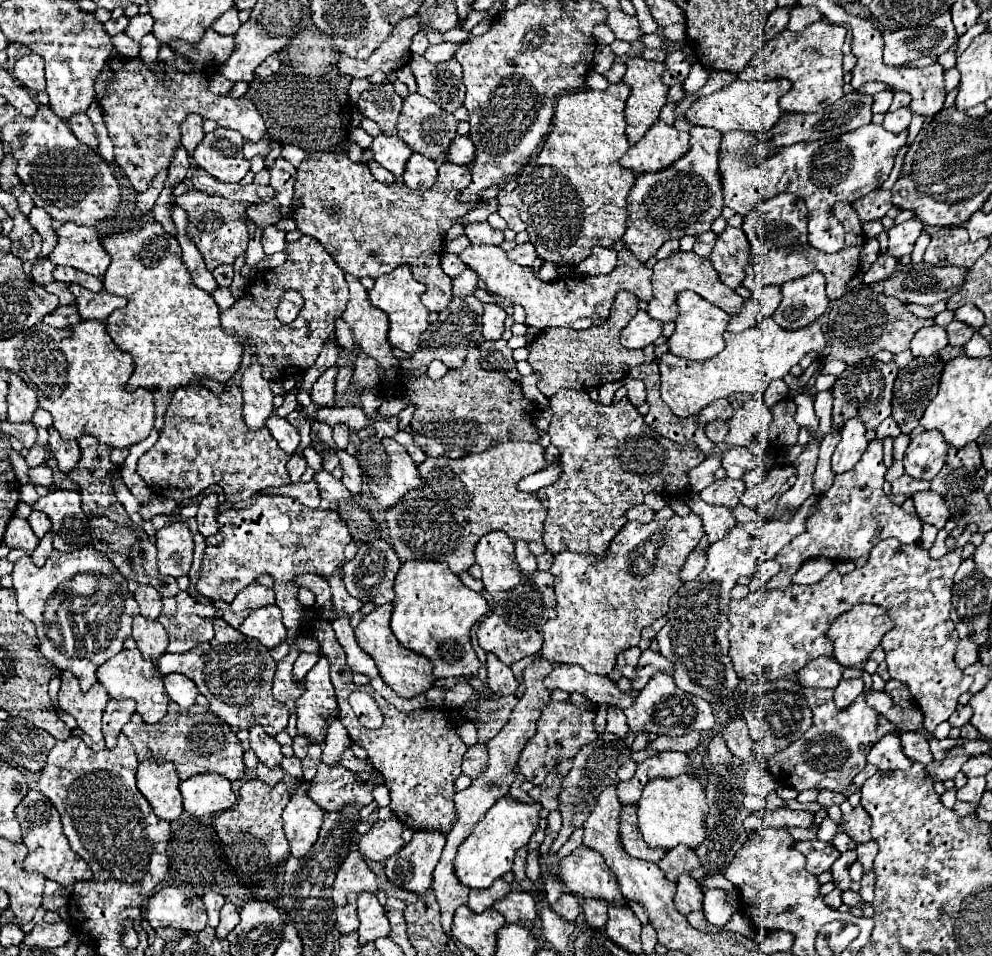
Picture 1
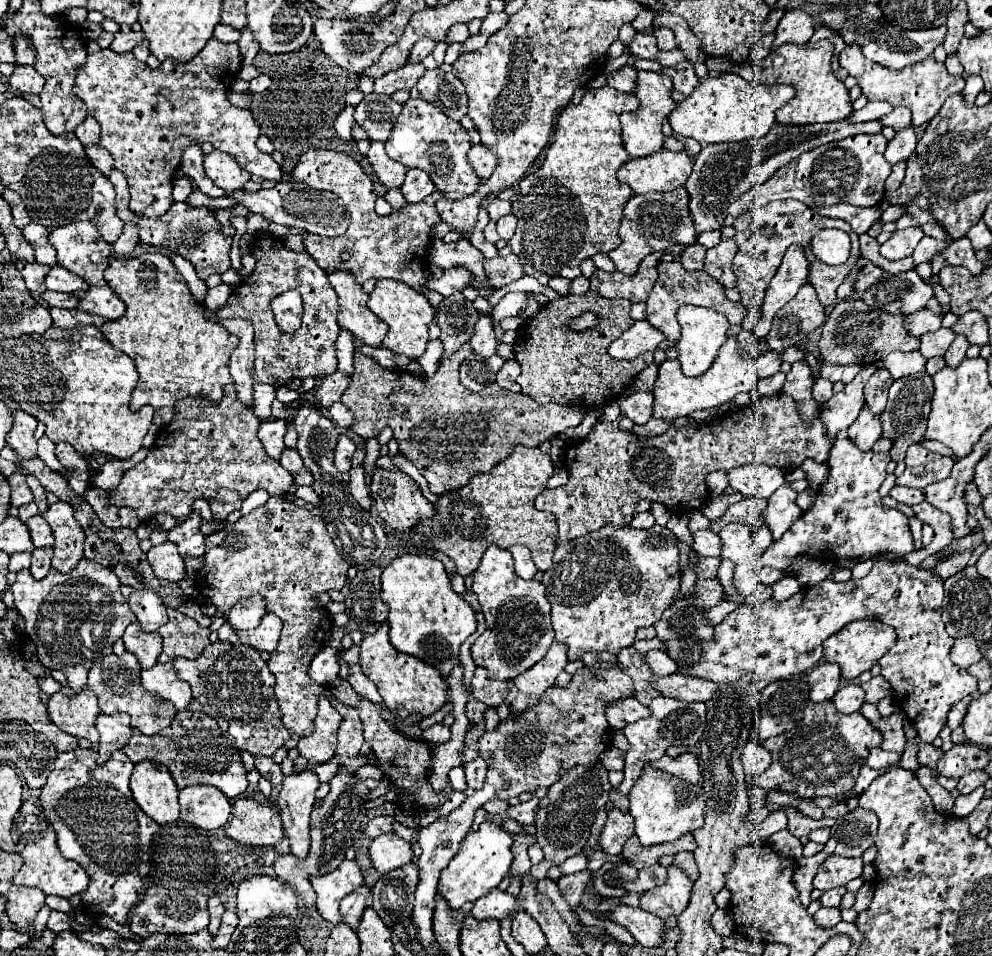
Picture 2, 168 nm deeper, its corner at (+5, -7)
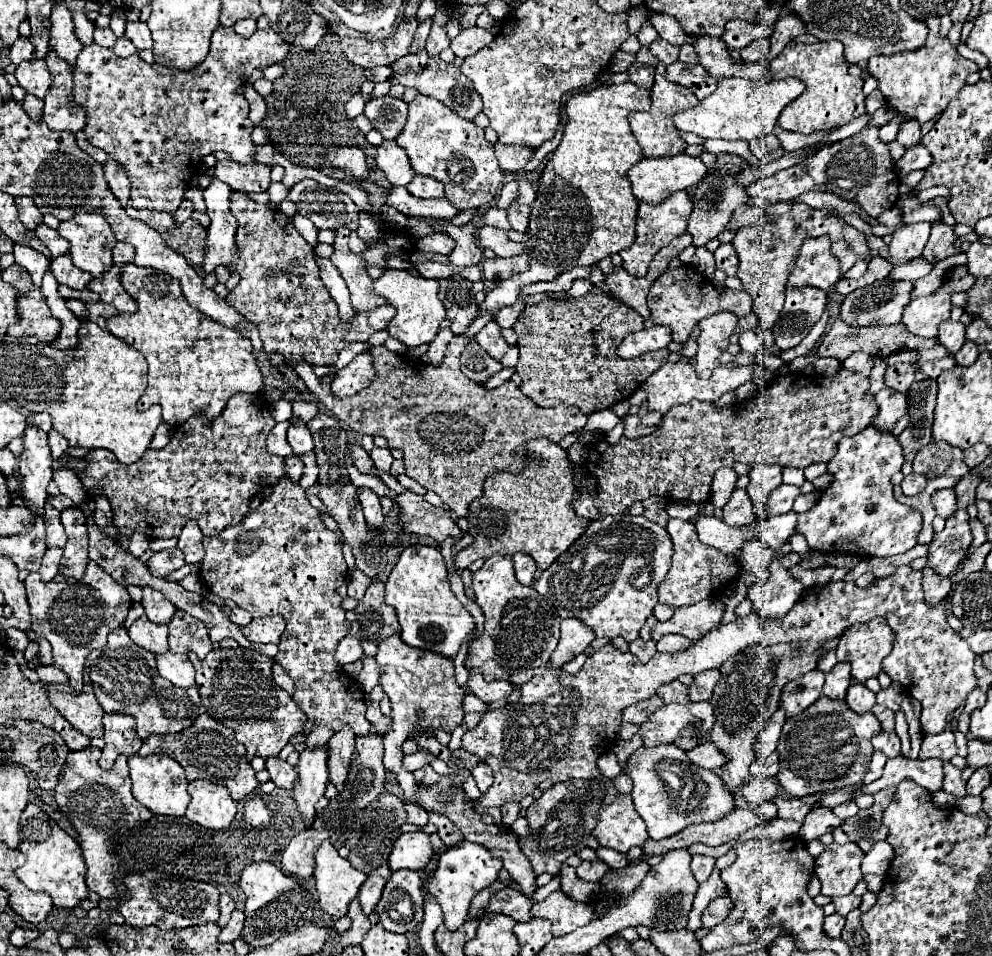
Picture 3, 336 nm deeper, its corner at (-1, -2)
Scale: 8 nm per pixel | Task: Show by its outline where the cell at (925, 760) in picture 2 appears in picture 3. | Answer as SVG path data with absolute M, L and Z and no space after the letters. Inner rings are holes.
M943 762L943 790L951 792L959 798L963 798L967 792L965 792L965 782L961 780L961 770L957 766L953 766L951 762Z

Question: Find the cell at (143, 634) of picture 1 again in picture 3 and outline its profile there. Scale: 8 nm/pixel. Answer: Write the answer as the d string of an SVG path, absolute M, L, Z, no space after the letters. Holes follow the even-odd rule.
M141 616L131 624L129 638L137 646L141 646L141 648L145 648L153 654L163 654L163 652L169 650L169 646L167 646L167 626L165 624L163 626L153 624L147 616Z

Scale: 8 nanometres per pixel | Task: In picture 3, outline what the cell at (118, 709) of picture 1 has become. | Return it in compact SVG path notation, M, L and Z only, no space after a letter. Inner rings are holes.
M105 714L103 716L103 728L105 728L105 748L99 760L101 768L111 768L115 758L119 754L135 756L141 748L137 730L135 730L135 718L131 714Z

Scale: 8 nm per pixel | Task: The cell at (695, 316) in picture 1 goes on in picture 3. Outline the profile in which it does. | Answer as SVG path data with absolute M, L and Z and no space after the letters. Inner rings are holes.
M717 312L699 320L701 334L697 338L699 348L695 356L695 372L699 378L709 378L717 366L735 360L735 356L727 352L735 324L737 316L733 312Z

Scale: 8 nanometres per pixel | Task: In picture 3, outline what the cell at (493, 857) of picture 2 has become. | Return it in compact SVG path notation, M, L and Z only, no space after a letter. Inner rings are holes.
M463 840L457 846L451 846L445 854L441 854L439 866L425 888L441 904L443 922L445 922L447 930L457 930L463 924L463 920L467 918L467 910L469 910L473 896L479 890L491 886L499 878L501 868L503 868L503 862L499 858L495 858L485 846L469 842L469 840Z

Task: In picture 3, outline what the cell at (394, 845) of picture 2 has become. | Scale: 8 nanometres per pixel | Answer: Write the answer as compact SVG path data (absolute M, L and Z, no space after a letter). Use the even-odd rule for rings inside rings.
M409 832L409 834L401 834L395 844L393 850L389 854L389 868L391 870L423 870L423 866L427 866L427 862L431 860L433 848L429 844L429 836L423 832Z

